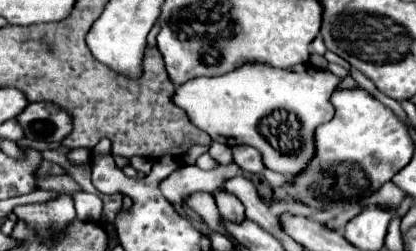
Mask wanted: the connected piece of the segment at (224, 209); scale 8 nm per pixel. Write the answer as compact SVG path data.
M219 191L219 193L215 193L215 201L217 201L219 213L225 221L233 221L233 223L245 221L245 207L235 195L231 195L227 191Z

